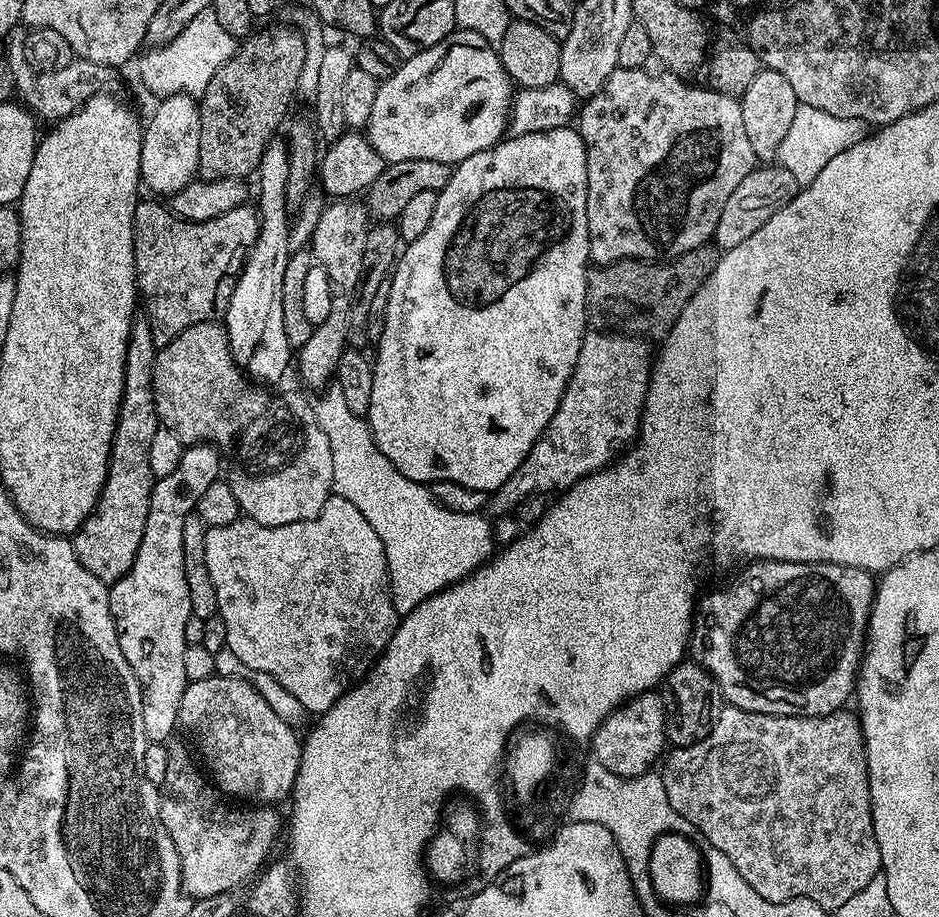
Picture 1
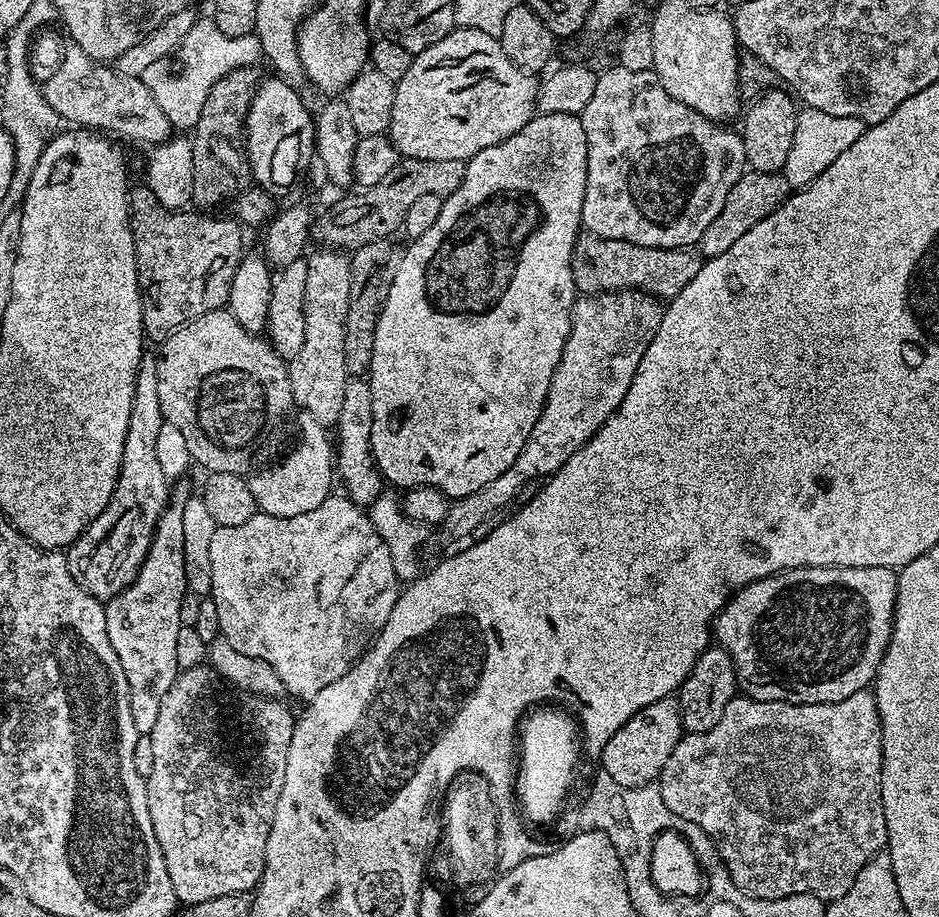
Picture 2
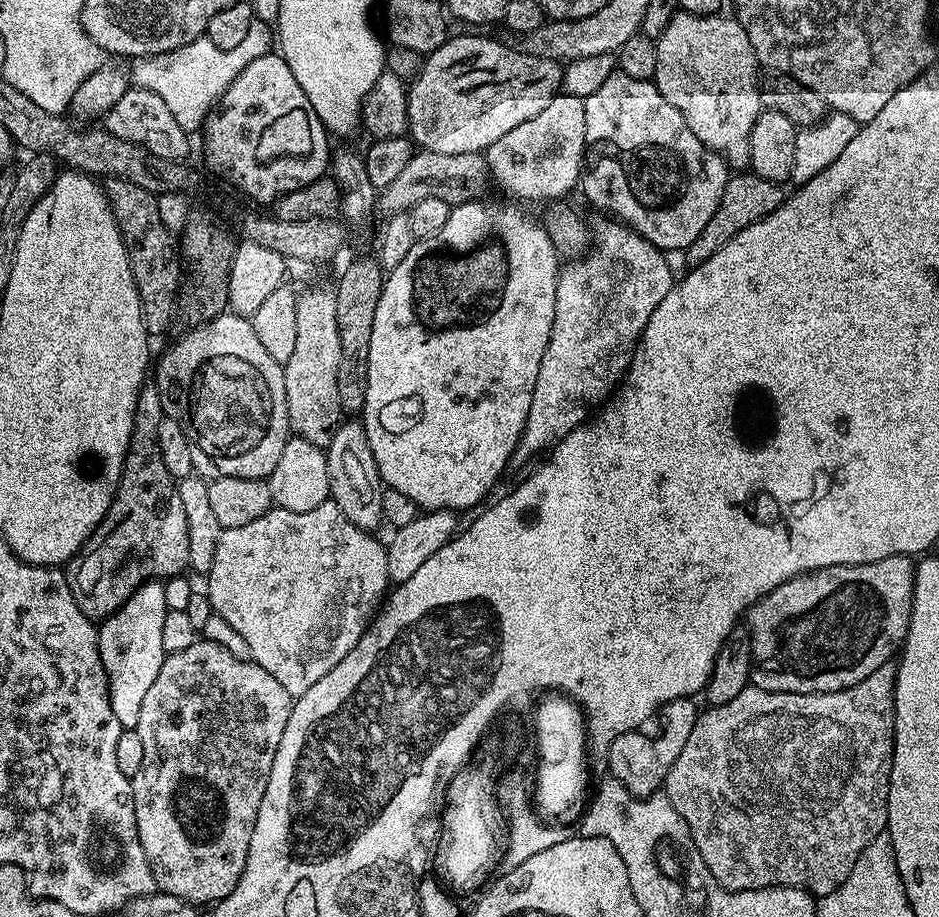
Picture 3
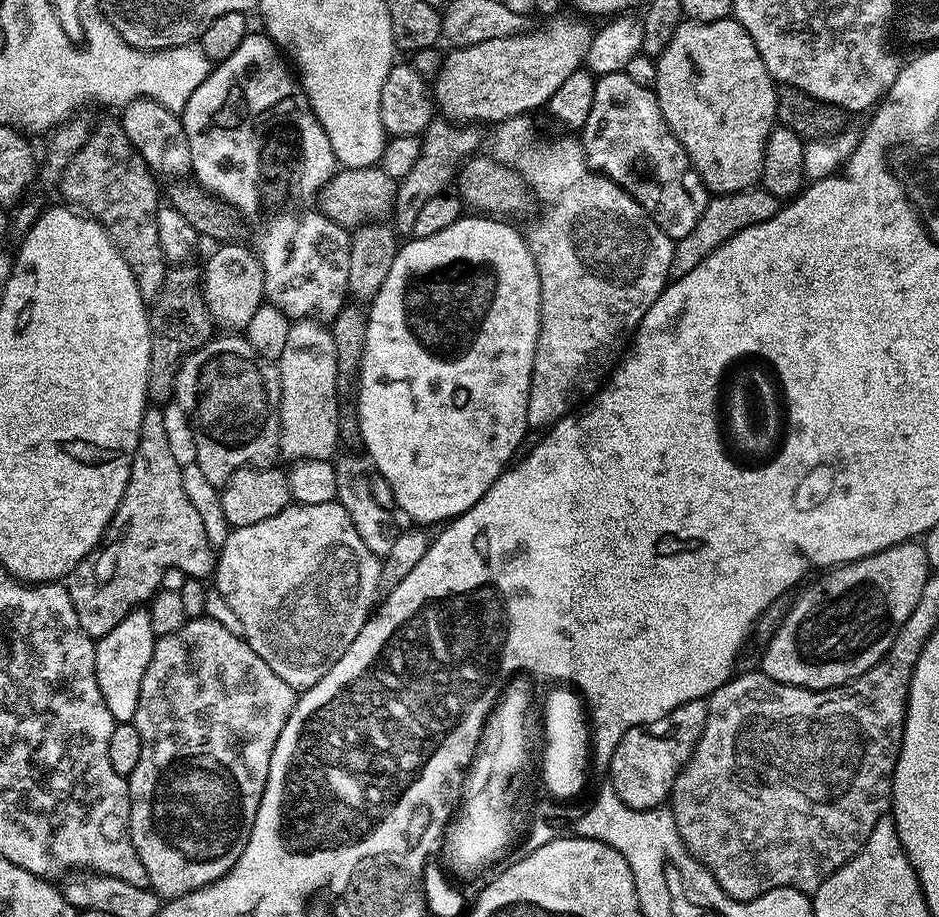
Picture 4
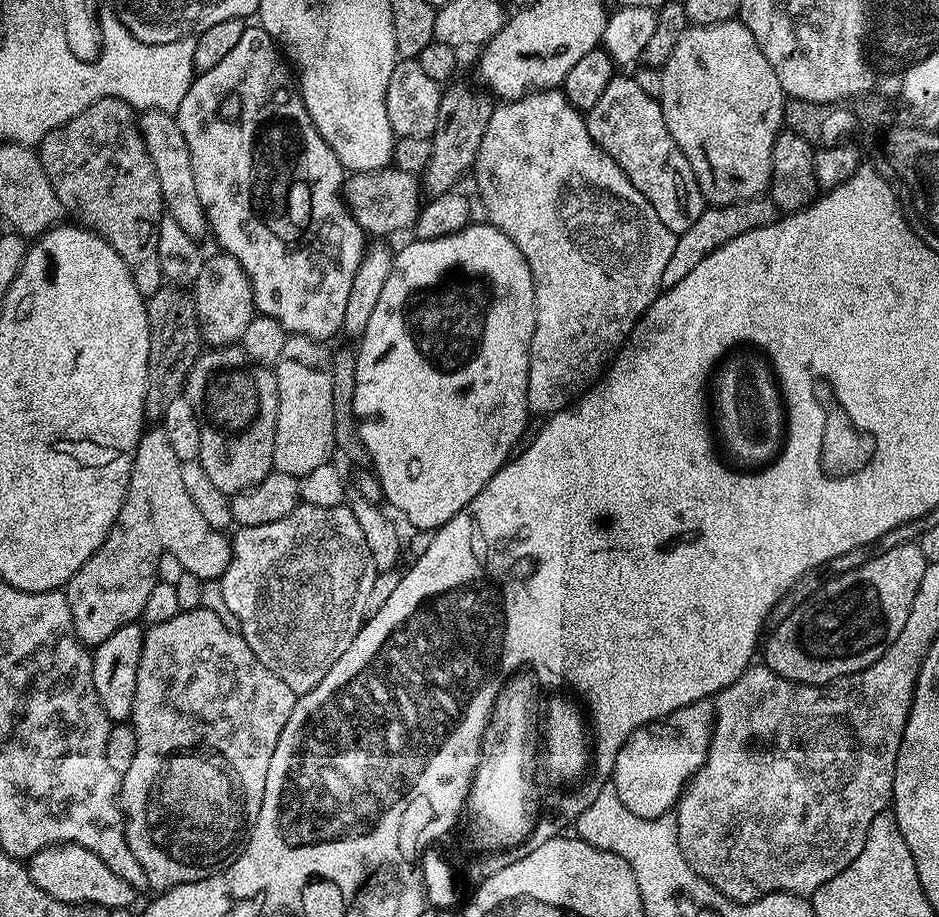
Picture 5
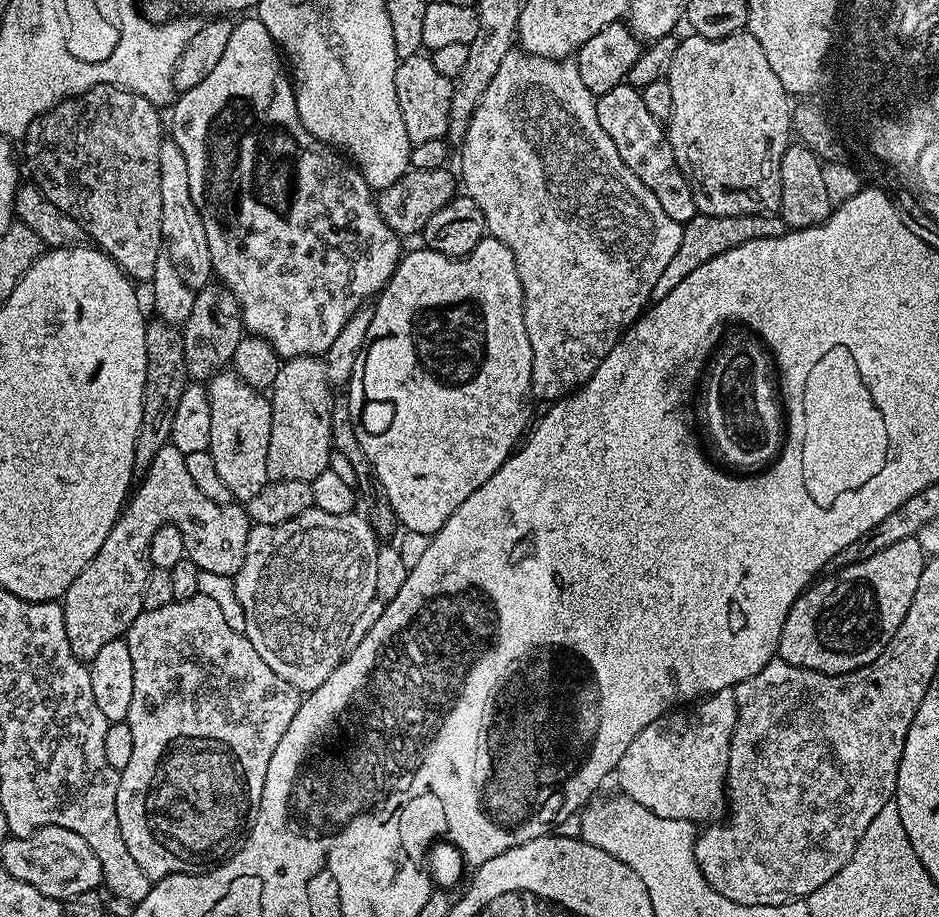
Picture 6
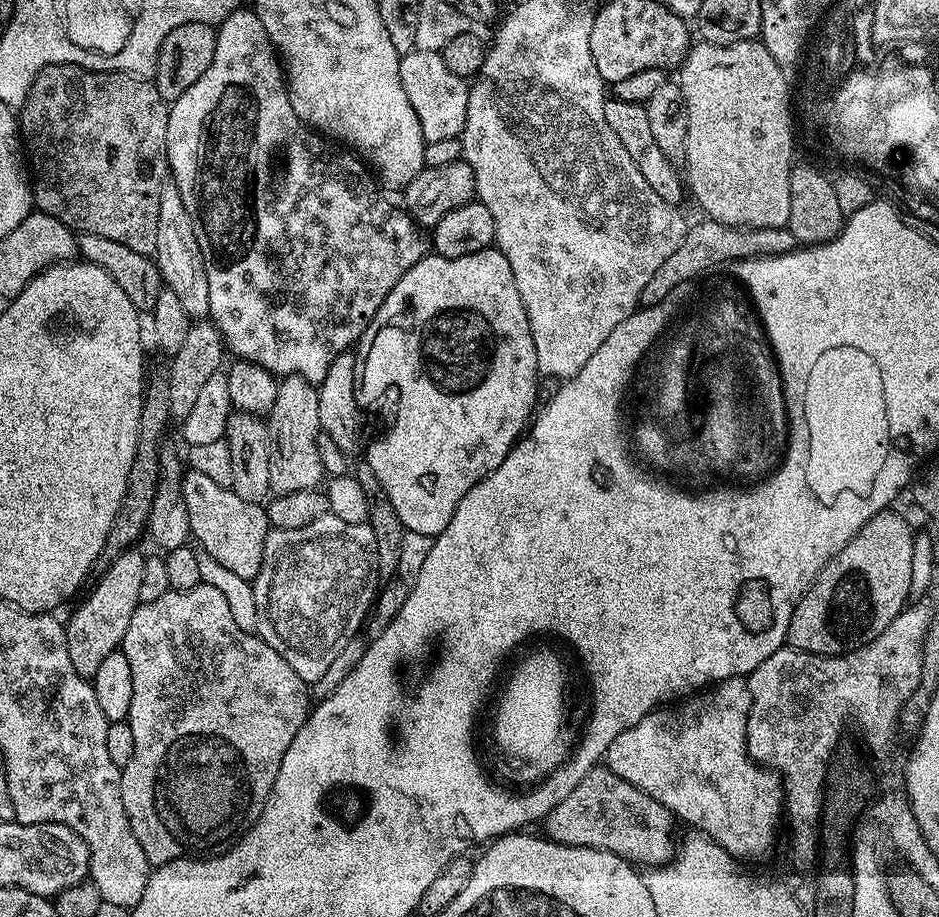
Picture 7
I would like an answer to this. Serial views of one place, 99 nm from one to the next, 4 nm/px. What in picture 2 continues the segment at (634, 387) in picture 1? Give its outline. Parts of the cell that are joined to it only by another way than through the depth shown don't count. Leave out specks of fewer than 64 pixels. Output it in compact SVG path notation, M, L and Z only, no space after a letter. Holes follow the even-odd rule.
M639 288L598 292L595 296L584 294L577 299L572 307L570 334L566 338L562 358L554 370L554 378L550 378L550 390L546 394L542 414L538 422L534 422L532 436L522 446L518 458L514 458L510 470L498 474L494 482L486 482L482 490L474 490L474 494L453 499L449 503L442 525L443 531L448 531L452 536L468 536L476 531L479 533L495 512L502 511L508 503L511 505L515 501L524 484L537 478L553 476L564 465L566 458L578 451L603 426L606 418L610 418L620 409L622 398L626 398L626 390L630 390L630 382L634 382L634 374L638 370L638 362L642 362L642 354L646 354L654 334L658 334L664 309L665 305L657 297Z

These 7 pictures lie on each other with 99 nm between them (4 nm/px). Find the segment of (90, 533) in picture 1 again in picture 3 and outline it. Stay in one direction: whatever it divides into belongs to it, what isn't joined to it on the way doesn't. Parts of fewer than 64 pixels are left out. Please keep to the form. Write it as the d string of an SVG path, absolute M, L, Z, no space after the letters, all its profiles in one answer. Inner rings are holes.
M145 383L144 387L140 389L140 397L134 410L134 422L132 423L132 433L128 443L128 453L124 459L124 469L120 475L120 485L116 487L116 498L113 500L104 521L96 527L96 532L84 543L83 549L77 552L66 565L70 594L74 594L74 602L78 606L78 610L82 610L82 614L86 614L88 619L93 622L103 622L108 617L113 616L128 601L130 594L134 594L139 590L141 584L157 578L179 576L188 568L188 563L190 562L190 530L186 528L186 514L182 507L182 498L178 498L178 482L166 470L166 462L162 462L162 450L158 446L158 426L162 426L164 419L166 417L160 391L156 388L155 383Z

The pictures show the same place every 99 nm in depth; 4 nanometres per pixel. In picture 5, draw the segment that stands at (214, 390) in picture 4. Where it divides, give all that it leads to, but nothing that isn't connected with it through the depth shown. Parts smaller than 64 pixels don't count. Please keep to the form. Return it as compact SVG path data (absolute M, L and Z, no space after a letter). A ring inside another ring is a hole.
M239 346L209 347L201 351L192 363L183 395L188 397L190 406L194 406L197 416L203 420L200 425L202 446L198 459L202 470L206 470L218 490L231 498L237 492L262 482L262 478L266 478L269 472L273 471L274 430L278 422L278 382L271 367L255 364Z

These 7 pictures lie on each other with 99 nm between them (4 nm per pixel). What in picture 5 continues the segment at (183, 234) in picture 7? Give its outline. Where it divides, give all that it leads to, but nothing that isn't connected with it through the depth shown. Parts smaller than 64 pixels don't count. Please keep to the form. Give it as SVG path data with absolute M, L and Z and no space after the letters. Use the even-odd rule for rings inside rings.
M145 111L139 117L138 123L140 125L140 132L144 136L146 150L156 167L158 186L162 190L162 198L164 199L167 215L172 216L174 222L178 222L178 226L182 226L182 230L186 230L186 234L190 234L195 238L202 237L203 232L206 232L208 228L208 218L204 214L204 207L200 205L200 195L198 194L198 186L194 178L194 166L190 158L190 146L186 146L186 138L178 126L175 115L171 112Z

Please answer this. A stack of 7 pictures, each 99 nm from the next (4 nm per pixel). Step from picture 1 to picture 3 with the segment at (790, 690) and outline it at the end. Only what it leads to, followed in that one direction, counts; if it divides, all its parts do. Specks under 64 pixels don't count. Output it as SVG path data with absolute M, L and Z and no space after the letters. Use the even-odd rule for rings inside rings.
M907 556L869 564L839 564L782 582L746 613L752 654L751 687L771 692L814 694L846 690L889 663L908 635L917 565Z

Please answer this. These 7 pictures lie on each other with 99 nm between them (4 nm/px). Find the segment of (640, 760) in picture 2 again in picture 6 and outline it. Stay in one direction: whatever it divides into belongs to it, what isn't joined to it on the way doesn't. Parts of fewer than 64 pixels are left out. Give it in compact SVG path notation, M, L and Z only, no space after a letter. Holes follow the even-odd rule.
M733 689L718 690L703 697L691 706L681 706L660 716L638 738L626 746L622 762L618 762L614 780L620 783L619 791L636 804L646 806L658 818L674 818L693 822L716 822L726 812L726 781L730 762L730 738L734 734L734 722L738 706Z

